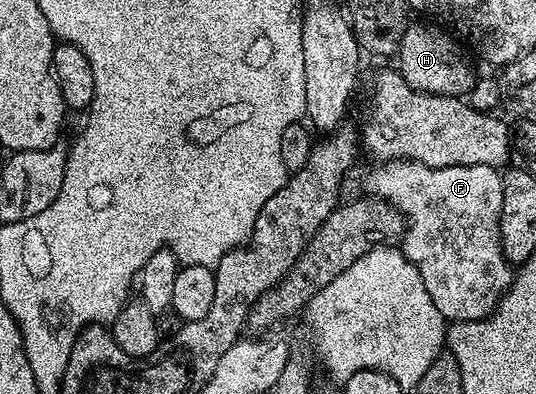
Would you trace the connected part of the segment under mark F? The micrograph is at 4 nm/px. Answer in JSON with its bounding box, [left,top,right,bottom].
[368,160,509,322]

